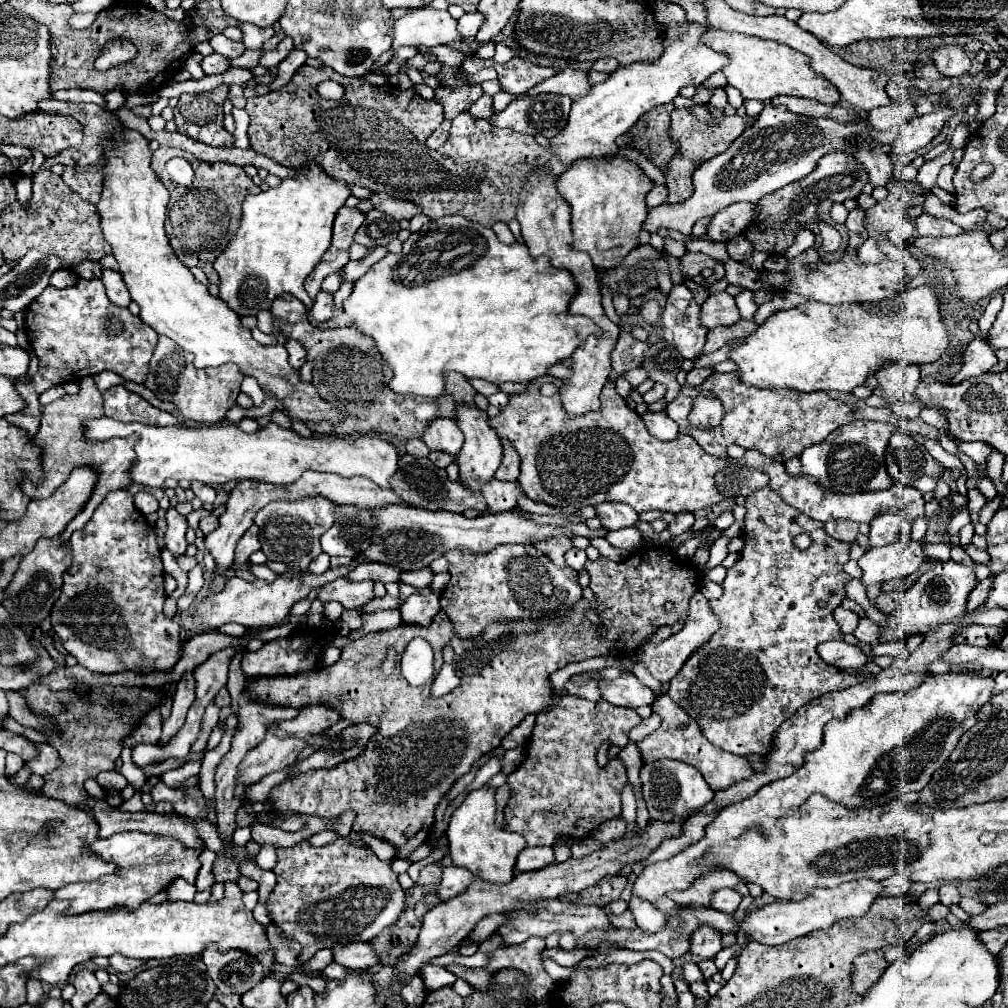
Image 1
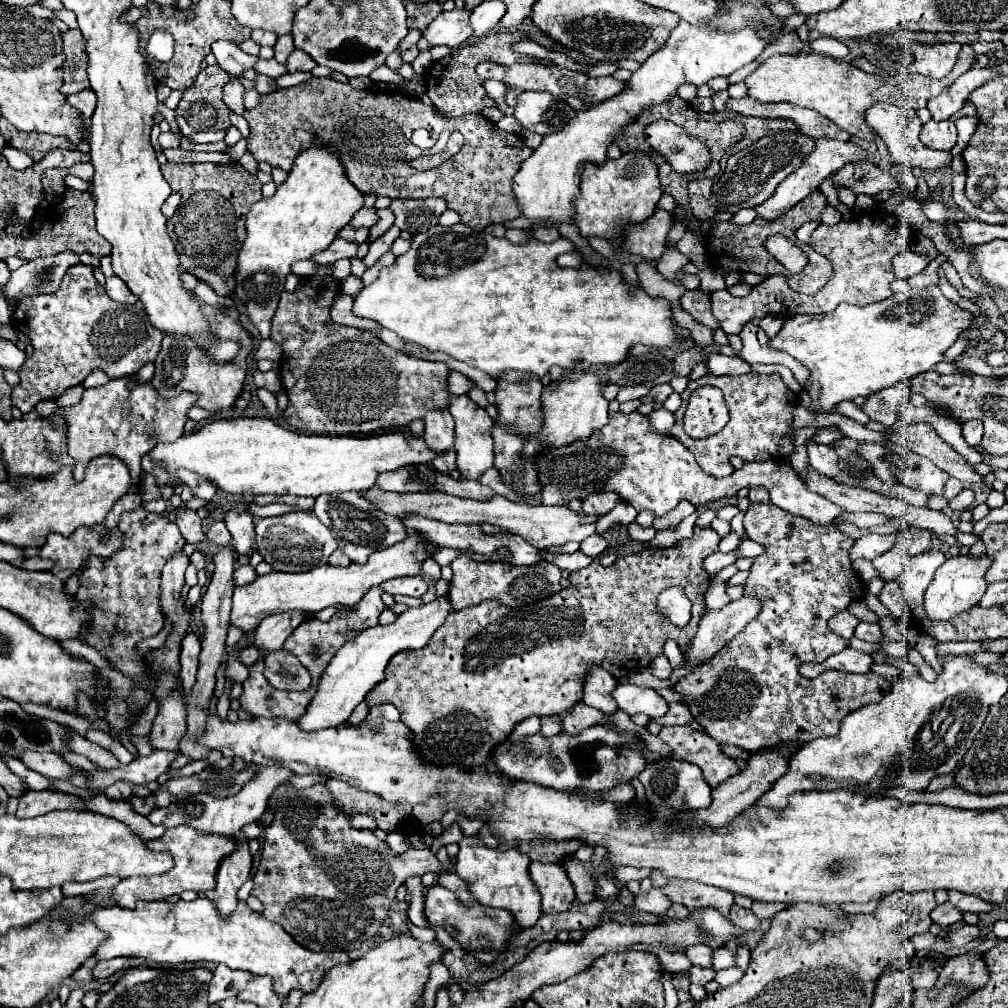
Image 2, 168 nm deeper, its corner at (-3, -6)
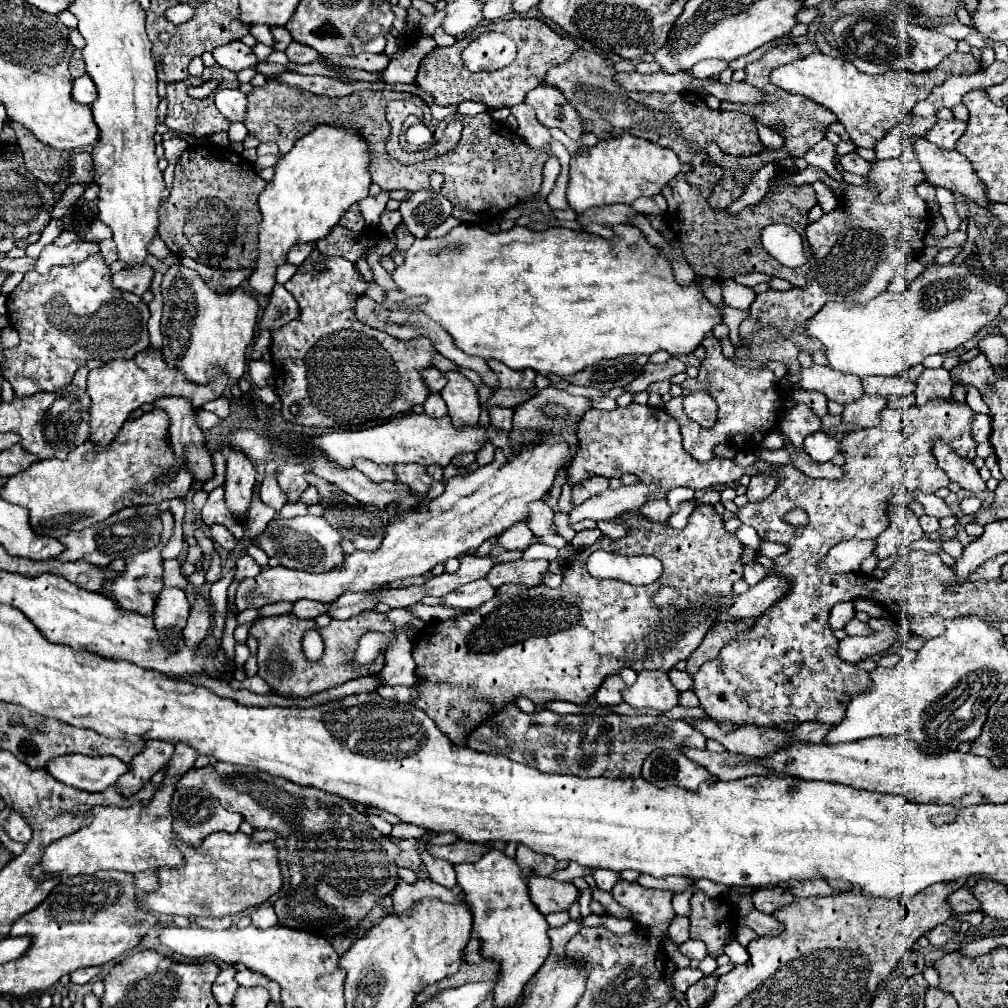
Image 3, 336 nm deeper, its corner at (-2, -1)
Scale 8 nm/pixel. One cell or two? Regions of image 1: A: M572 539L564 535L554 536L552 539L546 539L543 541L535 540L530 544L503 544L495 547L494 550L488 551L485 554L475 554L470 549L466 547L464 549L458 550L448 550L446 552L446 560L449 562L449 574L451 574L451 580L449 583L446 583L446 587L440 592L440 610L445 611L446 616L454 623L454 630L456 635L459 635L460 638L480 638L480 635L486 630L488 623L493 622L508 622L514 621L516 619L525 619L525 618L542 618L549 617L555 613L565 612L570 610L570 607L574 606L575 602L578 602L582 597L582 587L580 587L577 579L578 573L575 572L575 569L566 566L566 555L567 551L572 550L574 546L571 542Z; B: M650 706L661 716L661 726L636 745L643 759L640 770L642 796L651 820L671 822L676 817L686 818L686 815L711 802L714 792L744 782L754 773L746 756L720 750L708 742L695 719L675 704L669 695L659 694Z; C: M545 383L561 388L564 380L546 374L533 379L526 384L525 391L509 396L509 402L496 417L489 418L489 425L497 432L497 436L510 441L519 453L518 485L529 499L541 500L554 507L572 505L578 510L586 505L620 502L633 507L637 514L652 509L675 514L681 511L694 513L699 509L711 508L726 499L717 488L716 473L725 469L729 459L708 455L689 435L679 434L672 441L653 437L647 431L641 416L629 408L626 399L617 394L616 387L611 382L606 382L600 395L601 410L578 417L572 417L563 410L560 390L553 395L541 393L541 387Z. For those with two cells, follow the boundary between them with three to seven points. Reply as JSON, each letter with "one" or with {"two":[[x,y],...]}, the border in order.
{"A":{"two":[[529,544],[542,551],[556,565],[565,566]]},"B":{"two":[[643,764],[664,757],[688,762],[702,775],[706,783],[714,791]]},"C":"one"}

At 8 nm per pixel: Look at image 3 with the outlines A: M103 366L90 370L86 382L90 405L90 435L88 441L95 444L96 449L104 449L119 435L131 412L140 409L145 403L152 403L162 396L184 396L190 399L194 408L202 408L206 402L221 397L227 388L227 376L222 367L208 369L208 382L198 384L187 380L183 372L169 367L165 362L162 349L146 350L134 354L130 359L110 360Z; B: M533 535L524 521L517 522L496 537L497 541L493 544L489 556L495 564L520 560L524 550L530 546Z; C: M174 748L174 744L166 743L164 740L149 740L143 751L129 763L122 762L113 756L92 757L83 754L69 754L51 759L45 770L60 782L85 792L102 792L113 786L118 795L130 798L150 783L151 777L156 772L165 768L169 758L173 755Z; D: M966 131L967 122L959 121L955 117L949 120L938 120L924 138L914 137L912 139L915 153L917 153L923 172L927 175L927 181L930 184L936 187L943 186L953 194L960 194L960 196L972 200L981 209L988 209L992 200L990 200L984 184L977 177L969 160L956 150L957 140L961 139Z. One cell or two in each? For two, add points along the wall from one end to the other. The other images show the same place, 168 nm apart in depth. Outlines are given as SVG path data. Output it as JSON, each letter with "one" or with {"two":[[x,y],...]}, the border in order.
{"A":"one","B":{"two":[[495,542],[498,542],[507,550],[524,549]]},"C":{"two":[[128,763],[121,775],[113,786]]},"D":{"two":[[924,138],[943,148],[955,149]]}}

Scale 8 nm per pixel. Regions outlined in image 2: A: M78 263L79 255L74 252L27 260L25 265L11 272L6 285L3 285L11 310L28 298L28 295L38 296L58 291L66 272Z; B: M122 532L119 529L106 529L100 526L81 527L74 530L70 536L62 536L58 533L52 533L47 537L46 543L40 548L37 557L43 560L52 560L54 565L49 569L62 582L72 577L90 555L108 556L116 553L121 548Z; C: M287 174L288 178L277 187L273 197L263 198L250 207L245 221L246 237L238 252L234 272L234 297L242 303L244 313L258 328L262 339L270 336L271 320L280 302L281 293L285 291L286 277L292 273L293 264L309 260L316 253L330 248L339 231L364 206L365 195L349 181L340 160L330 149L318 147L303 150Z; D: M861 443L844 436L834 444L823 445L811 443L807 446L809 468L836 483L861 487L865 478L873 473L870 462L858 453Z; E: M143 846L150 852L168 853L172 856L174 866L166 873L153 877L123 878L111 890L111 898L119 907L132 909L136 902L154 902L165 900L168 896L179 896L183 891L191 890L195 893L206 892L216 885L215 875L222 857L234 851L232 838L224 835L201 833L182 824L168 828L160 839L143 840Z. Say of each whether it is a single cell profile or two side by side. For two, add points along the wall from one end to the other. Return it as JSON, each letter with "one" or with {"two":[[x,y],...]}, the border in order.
{"A":"one","B":"one","C":"one","D":"one","E":"one"}

